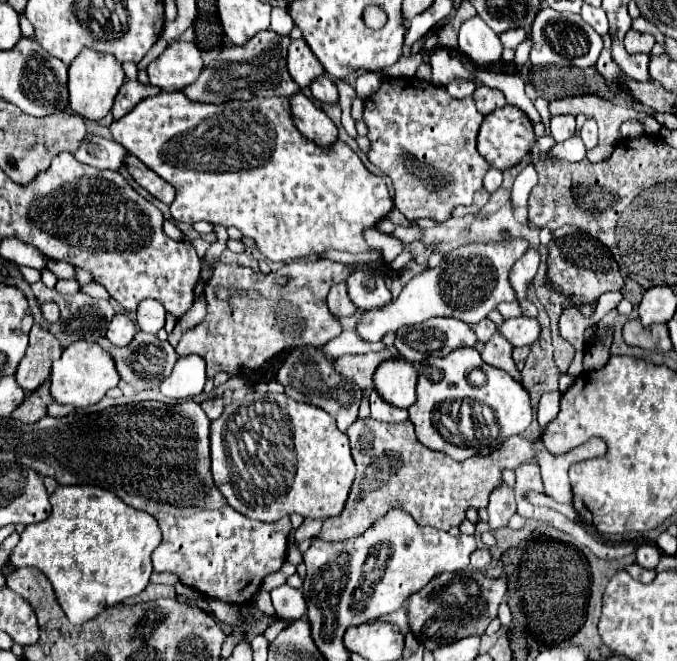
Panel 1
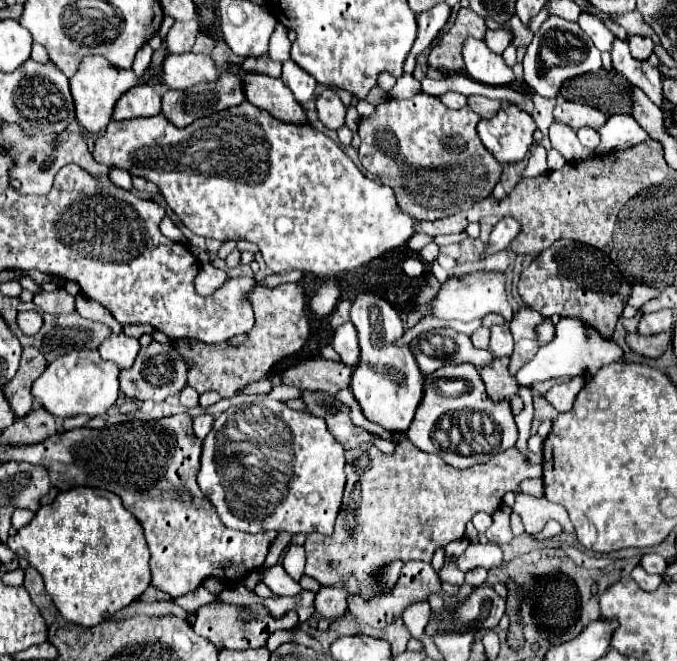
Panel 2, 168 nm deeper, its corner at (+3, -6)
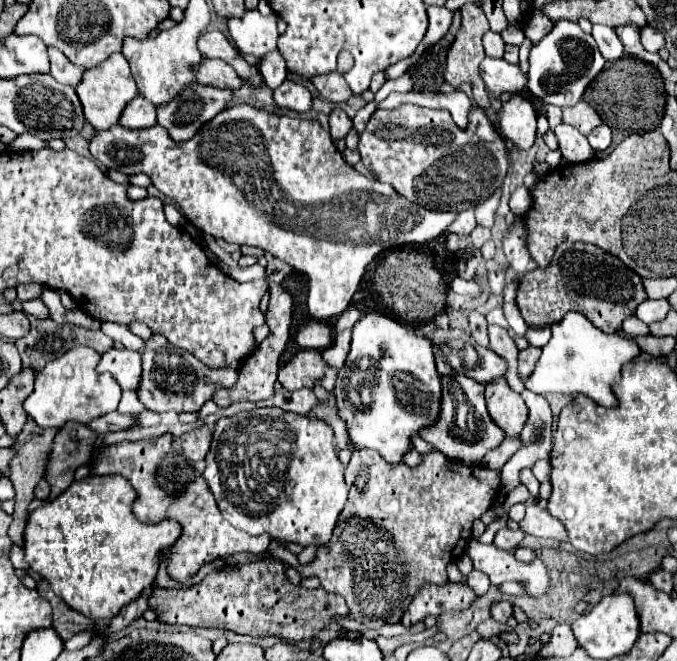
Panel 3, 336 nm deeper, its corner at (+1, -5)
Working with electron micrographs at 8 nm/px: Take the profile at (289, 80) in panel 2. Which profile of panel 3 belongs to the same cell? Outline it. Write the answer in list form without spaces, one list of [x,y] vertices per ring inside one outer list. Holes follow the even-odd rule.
[[[285,80],[275,92],[275,102],[283,108],[297,110],[297,112],[307,112],[311,108],[311,92],[303,86],[297,84],[295,80]]]

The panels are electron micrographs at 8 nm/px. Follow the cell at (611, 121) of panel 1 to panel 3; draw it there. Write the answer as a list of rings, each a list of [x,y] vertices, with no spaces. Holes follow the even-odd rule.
[[[577,102],[575,106],[563,108],[563,122],[577,128],[581,134],[589,134],[589,130],[601,124],[601,118],[587,102]]]

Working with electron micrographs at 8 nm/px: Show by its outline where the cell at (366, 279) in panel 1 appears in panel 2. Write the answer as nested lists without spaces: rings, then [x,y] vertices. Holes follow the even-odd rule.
[[[359,293],[357,299],[353,301],[353,307],[351,307],[351,323],[355,325],[357,329],[357,335],[359,335],[359,363],[355,363],[355,373],[351,373],[351,393],[355,397],[355,401],[359,403],[363,415],[383,427],[385,431],[389,433],[403,433],[409,429],[411,421],[413,421],[413,415],[415,415],[415,409],[417,405],[421,403],[423,399],[423,383],[425,383],[425,375],[419,371],[419,365],[409,349],[409,345],[401,345],[401,347],[395,347],[395,341],[399,341],[405,333],[403,329],[403,323],[401,323],[401,317],[399,313],[381,297],[373,295],[373,293]]]

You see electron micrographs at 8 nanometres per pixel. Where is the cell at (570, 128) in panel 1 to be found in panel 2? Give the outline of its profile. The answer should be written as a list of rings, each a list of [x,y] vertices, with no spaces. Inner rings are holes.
[[[555,121],[549,127],[549,139],[551,139],[553,149],[557,149],[567,161],[583,161],[583,159],[593,157],[593,151],[579,143],[575,129],[571,129],[563,123]]]

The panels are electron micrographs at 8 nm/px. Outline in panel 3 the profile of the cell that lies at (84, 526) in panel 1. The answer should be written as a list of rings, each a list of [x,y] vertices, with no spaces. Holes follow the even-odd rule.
[[[87,476],[27,518],[23,538],[27,566],[45,578],[69,608],[91,620],[111,620],[125,604],[137,600],[155,582],[159,550],[181,534],[175,520],[141,524],[131,514],[133,498],[133,486],[121,476]]]

